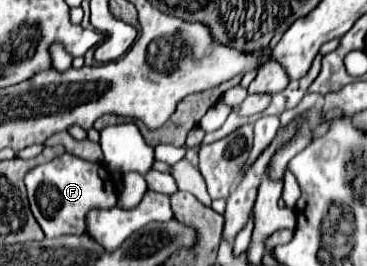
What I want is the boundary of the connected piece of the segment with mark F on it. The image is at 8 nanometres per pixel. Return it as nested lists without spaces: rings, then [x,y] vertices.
[[[64,153],[46,165],[38,165],[26,173],[26,189],[30,199],[30,209],[40,223],[46,237],[58,235],[84,235],[86,233],[86,213],[94,207],[114,207],[118,195],[114,191],[114,181],[100,179],[98,163],[84,161],[76,155]]]

